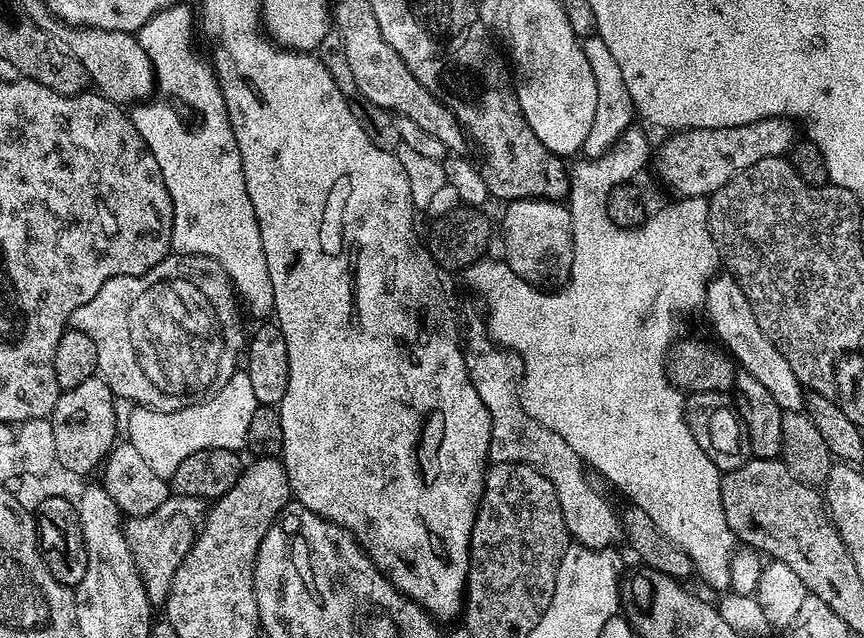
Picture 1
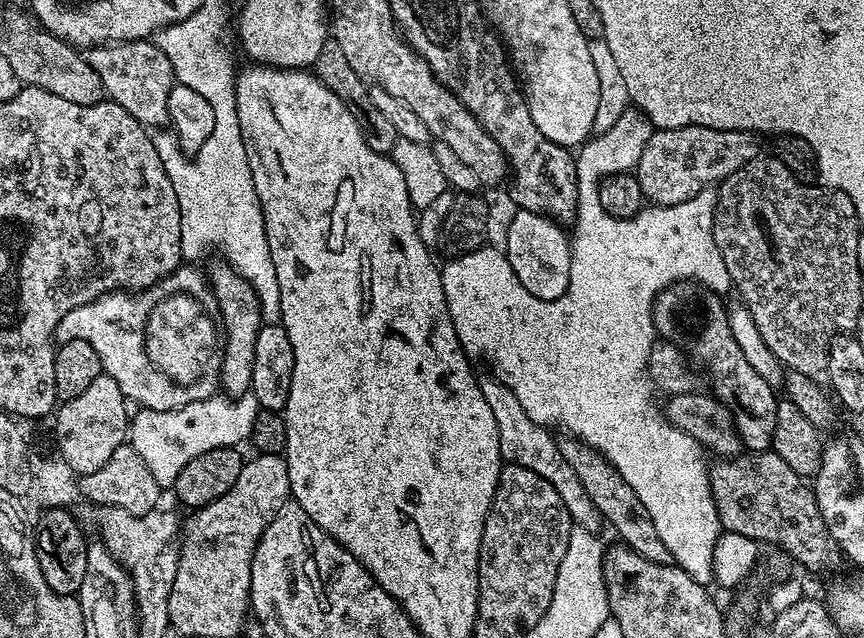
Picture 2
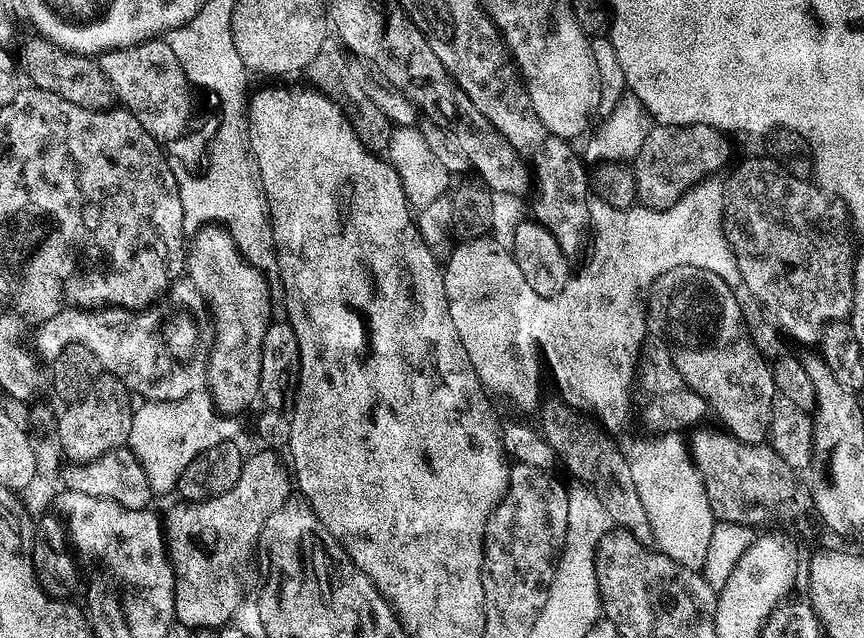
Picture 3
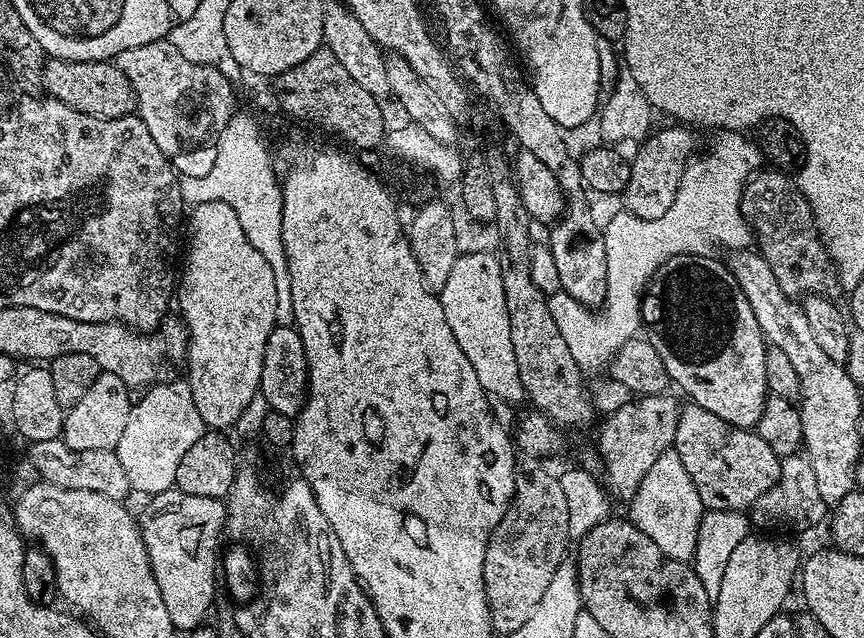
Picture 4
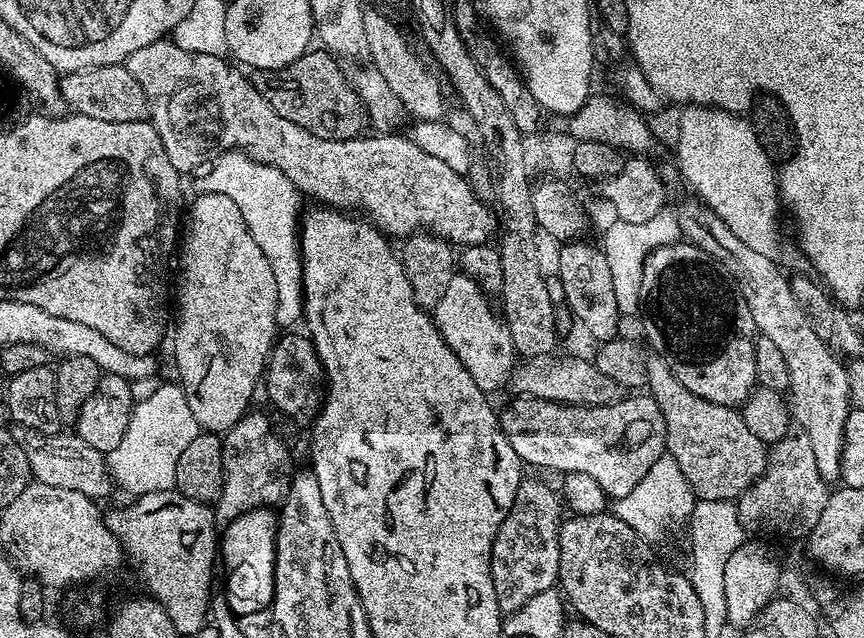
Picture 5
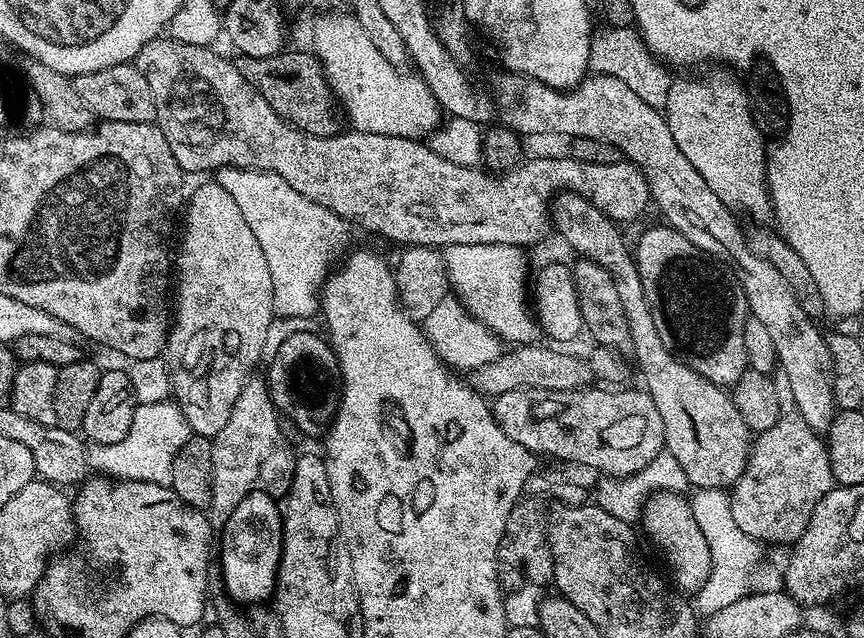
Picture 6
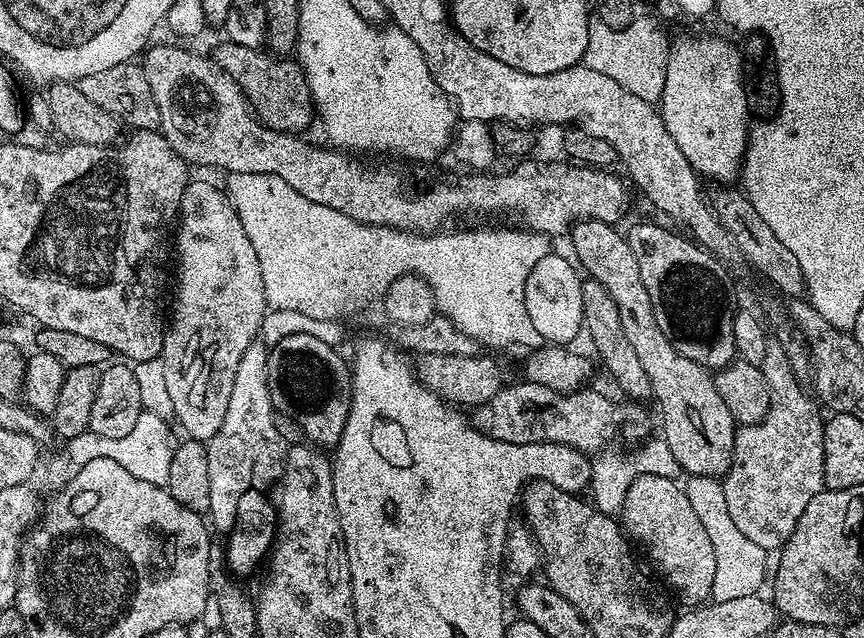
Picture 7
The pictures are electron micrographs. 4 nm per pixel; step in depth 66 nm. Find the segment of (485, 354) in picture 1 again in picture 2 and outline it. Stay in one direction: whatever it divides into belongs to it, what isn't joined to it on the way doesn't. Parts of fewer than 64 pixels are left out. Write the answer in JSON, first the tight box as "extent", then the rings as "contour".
{"extent":[480,378,598,527],"contour":[[[484,378],[480,380],[480,389],[487,404],[490,405],[490,410],[494,410],[494,422],[498,422],[501,461],[529,468],[534,470],[534,474],[546,478],[546,482],[550,482],[550,486],[554,486],[554,490],[558,490],[558,494],[562,494],[562,502],[568,507],[573,521],[577,525],[595,527],[596,520],[598,522],[598,514],[588,495],[584,493],[582,482],[578,482],[578,474],[574,474],[574,470],[570,470],[570,462],[566,462],[566,458],[562,458],[557,437],[552,437],[548,433],[551,431],[545,425],[535,424],[529,418],[526,410],[522,410],[522,406],[518,404],[518,400],[506,385],[492,378],[489,380]]]}

